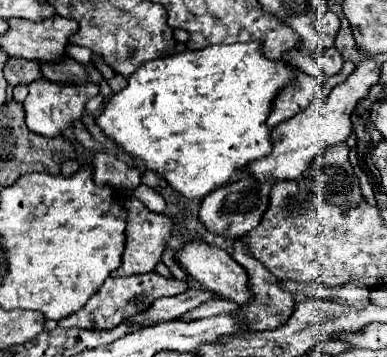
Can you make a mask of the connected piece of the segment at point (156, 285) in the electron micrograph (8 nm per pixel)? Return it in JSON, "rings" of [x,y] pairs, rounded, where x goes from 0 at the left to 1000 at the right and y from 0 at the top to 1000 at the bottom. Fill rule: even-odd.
{"rings":[[[388,762],[388,768],[346,768],[346,773],[331,773],[331,779],[279,779],[264,807],[222,846],[217,868],[196,874],[196,880],[181,880],[181,891],[165,891],[155,896],[155,913],[165,919],[186,919],[186,913],[202,913],[202,919],[227,919],[227,924],[279,924],[279,919],[300,919],[320,891],[331,885],[346,885],[367,868],[377,868],[403,835],[413,829],[455,829],[465,818],[475,818],[486,801],[481,790],[465,790],[455,779],[444,784],[424,784],[413,768],[403,762]]]}

